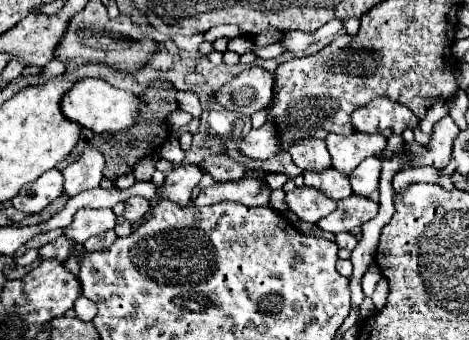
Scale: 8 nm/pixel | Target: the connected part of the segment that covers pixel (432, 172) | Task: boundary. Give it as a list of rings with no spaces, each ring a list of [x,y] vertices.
[[[430,165],[428,167],[414,167],[414,169],[404,169],[398,175],[394,175],[392,185],[394,185],[394,191],[400,193],[400,191],[404,191],[404,187],[408,183],[438,183],[440,177],[442,177],[442,171],[434,169]]]

